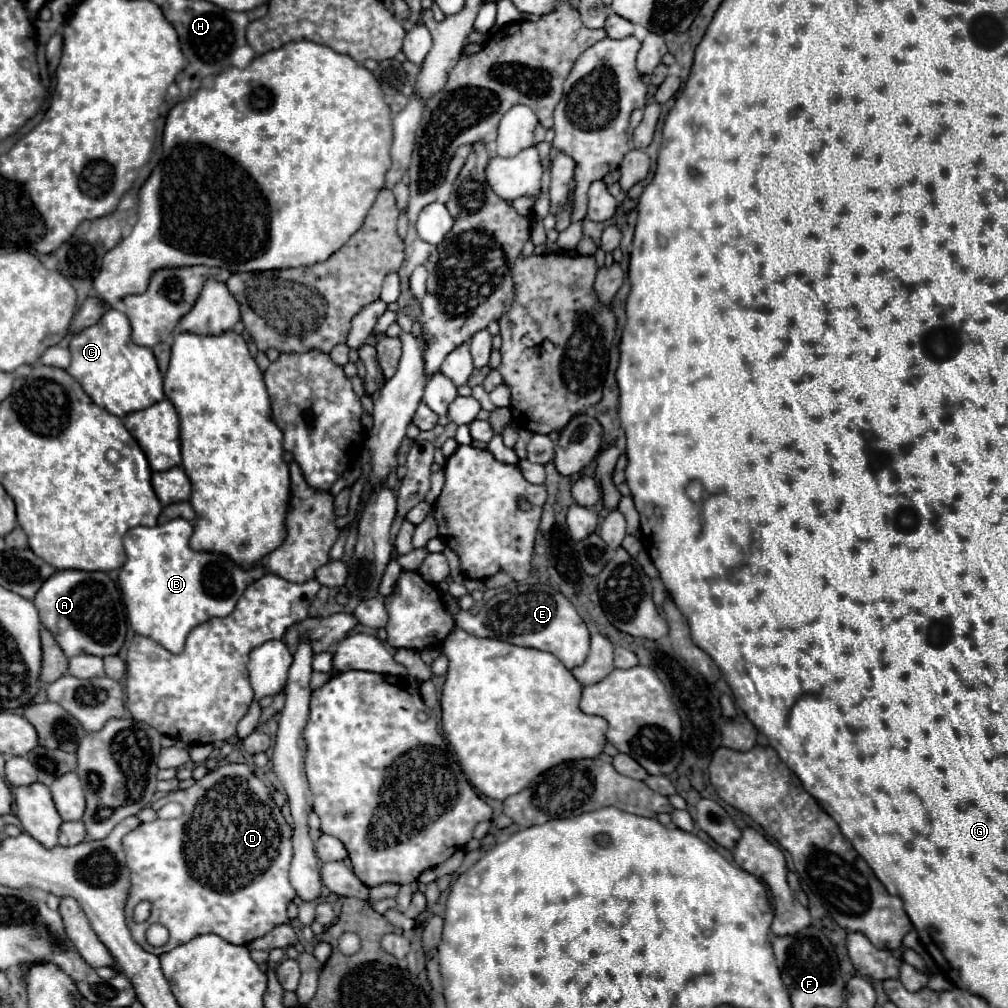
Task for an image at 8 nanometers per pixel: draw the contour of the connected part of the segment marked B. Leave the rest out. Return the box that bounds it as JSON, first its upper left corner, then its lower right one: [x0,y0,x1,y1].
[119,519,267,653]

